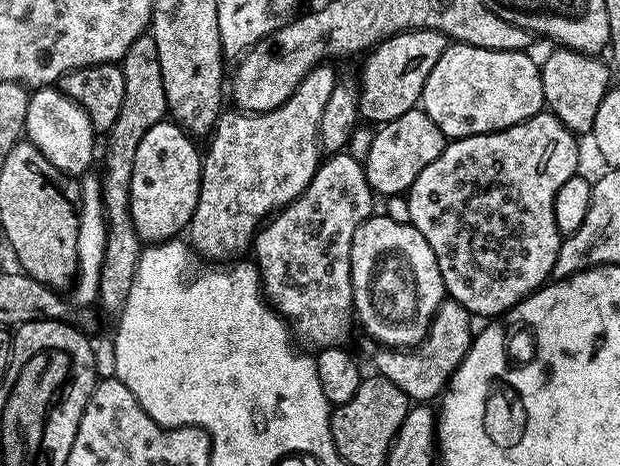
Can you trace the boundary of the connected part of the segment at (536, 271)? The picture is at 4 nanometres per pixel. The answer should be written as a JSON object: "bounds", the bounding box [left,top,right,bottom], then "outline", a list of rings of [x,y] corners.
{"bounds":[407,112,579,320],"outline":[[[543,112],[516,124],[507,130],[497,130],[491,134],[477,134],[467,138],[455,138],[447,141],[444,152],[416,176],[416,180],[410,186],[407,197],[408,209],[411,213],[410,225],[415,226],[428,240],[428,248],[436,256],[436,264],[440,268],[440,276],[446,285],[447,295],[453,301],[460,303],[471,315],[482,317],[482,320],[490,320],[495,316],[501,316],[518,302],[522,302],[535,290],[542,289],[551,281],[556,264],[556,256],[560,252],[560,244],[564,235],[556,228],[556,192],[560,192],[560,184],[568,180],[573,174],[579,173],[578,167],[578,142],[579,139],[566,127],[555,114]]]}

